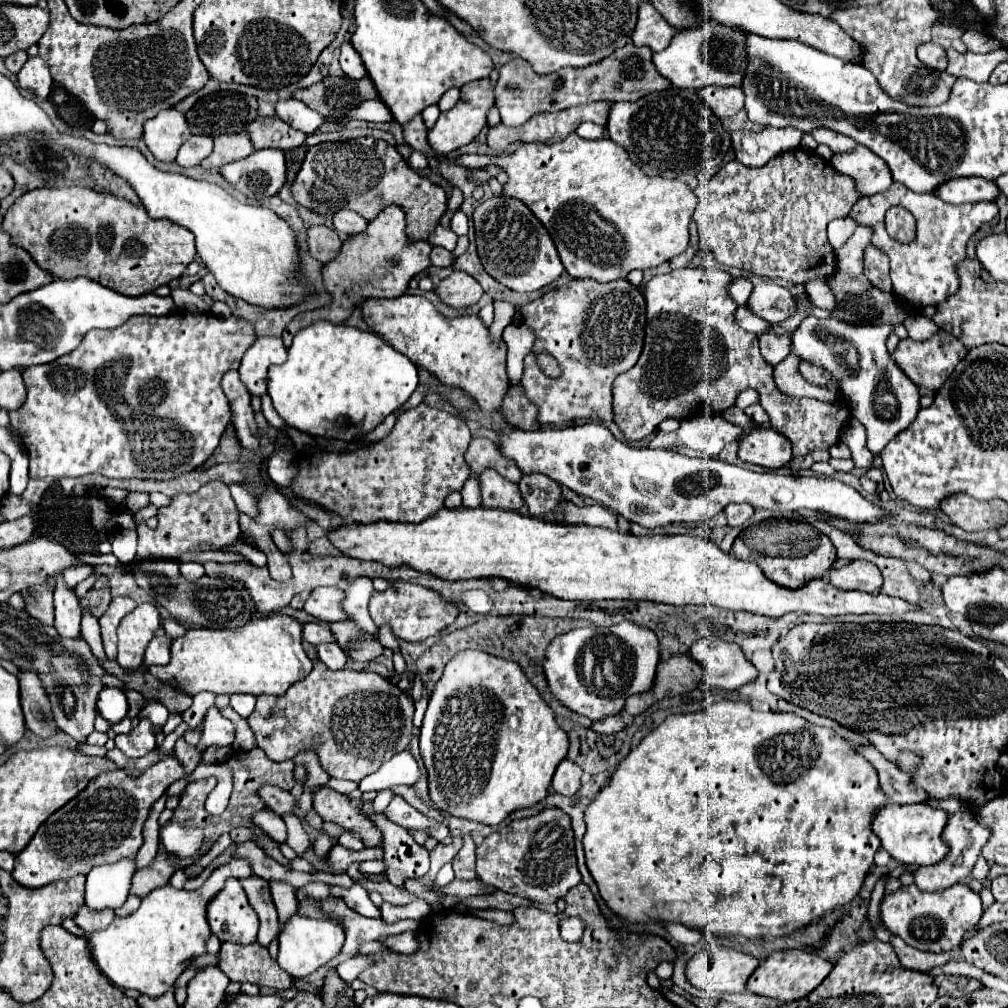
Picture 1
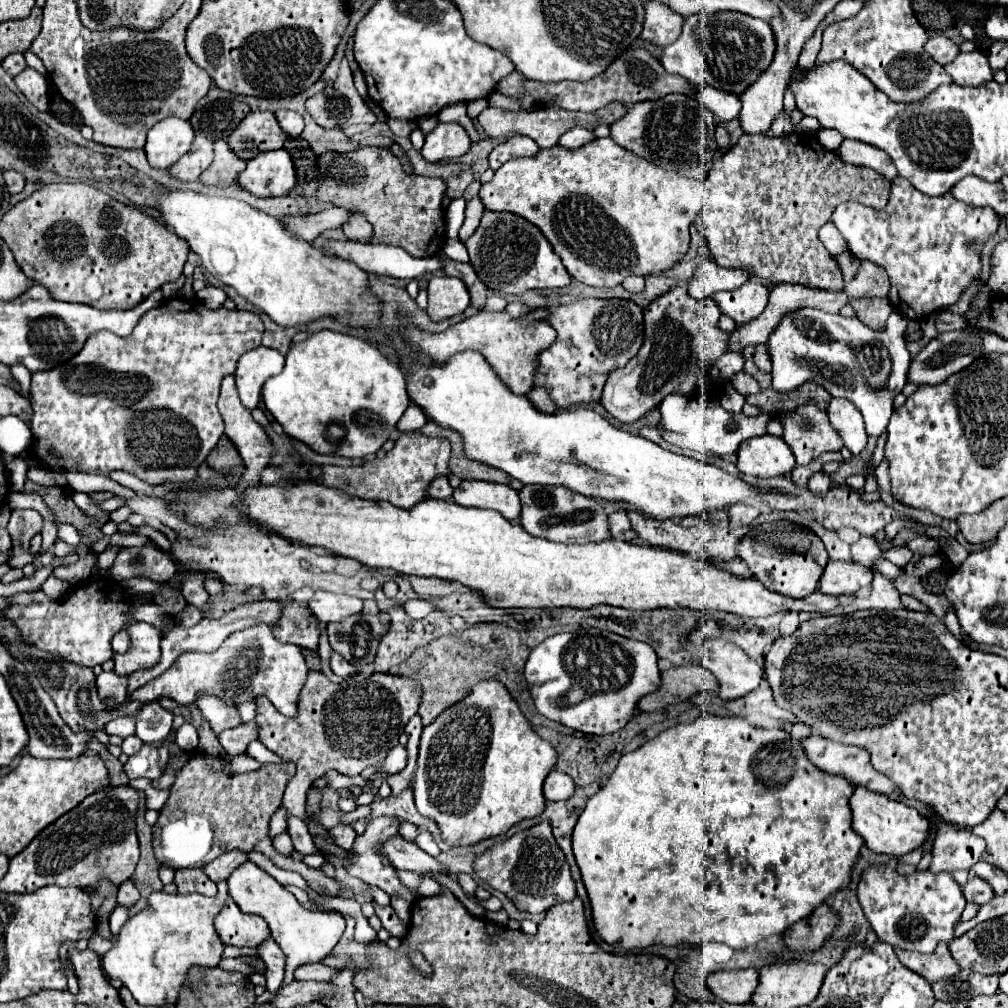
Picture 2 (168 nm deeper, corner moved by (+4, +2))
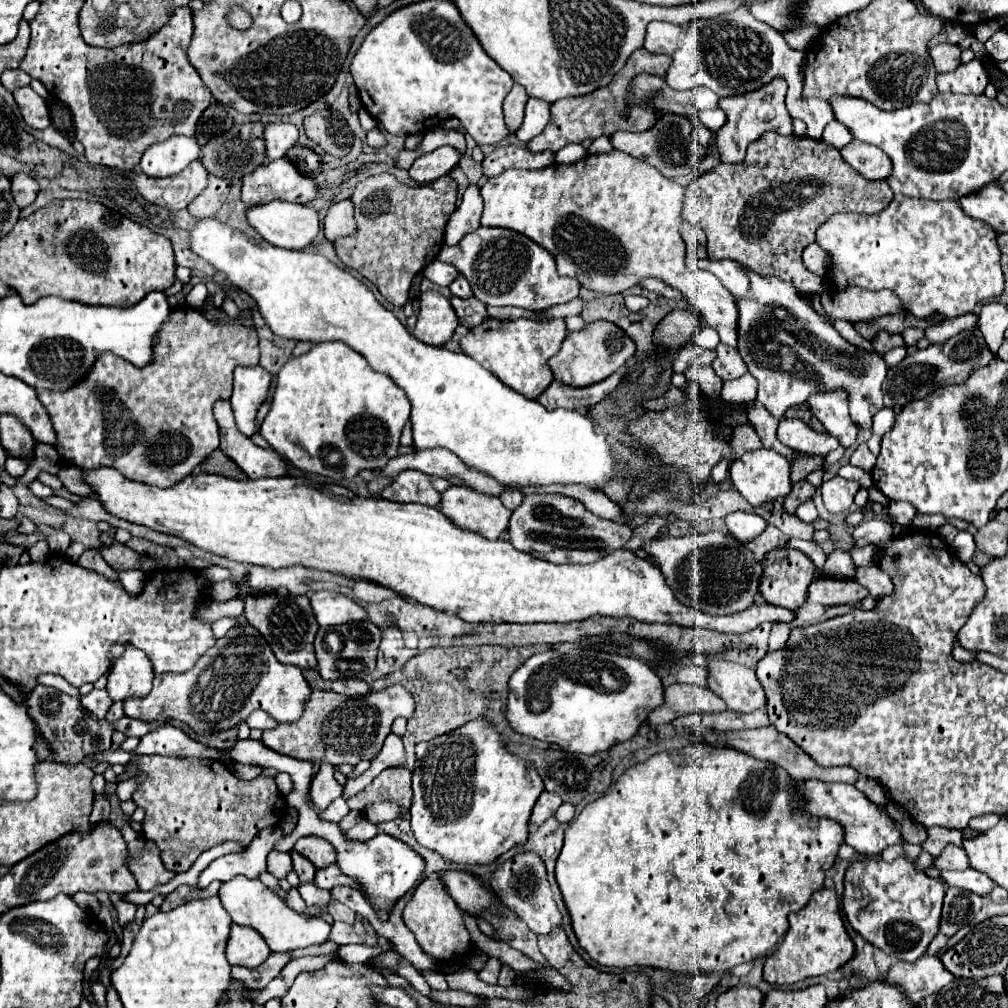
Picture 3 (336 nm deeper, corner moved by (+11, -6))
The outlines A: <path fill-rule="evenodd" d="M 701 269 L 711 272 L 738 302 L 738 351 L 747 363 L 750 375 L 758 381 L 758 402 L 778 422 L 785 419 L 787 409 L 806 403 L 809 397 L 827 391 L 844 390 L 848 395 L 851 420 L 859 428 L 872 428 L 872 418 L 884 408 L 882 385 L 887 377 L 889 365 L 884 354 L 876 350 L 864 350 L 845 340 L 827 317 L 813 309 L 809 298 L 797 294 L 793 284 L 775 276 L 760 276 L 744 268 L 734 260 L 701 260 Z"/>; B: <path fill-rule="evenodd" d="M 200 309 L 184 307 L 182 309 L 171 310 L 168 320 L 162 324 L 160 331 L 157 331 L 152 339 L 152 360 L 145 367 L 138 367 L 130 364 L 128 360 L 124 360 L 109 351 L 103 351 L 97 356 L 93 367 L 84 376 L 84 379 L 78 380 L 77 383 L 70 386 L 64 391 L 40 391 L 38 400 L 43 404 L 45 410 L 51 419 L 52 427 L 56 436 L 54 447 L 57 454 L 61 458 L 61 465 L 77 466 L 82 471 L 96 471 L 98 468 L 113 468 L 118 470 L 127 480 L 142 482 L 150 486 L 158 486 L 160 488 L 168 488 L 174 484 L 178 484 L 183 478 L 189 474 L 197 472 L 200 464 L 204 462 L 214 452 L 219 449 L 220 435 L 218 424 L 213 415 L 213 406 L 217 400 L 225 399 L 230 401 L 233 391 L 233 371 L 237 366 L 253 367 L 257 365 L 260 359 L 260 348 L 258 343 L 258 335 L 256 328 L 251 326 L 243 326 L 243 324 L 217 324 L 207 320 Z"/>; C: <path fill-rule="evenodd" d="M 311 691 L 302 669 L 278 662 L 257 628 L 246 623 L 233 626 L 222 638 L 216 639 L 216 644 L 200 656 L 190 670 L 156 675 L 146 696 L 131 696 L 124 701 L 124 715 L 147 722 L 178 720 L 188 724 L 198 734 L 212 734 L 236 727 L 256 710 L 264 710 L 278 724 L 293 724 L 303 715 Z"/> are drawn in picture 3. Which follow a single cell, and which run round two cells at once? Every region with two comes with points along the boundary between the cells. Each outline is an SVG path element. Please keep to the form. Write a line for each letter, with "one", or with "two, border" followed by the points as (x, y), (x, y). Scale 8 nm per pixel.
A: one
B: one
C: one

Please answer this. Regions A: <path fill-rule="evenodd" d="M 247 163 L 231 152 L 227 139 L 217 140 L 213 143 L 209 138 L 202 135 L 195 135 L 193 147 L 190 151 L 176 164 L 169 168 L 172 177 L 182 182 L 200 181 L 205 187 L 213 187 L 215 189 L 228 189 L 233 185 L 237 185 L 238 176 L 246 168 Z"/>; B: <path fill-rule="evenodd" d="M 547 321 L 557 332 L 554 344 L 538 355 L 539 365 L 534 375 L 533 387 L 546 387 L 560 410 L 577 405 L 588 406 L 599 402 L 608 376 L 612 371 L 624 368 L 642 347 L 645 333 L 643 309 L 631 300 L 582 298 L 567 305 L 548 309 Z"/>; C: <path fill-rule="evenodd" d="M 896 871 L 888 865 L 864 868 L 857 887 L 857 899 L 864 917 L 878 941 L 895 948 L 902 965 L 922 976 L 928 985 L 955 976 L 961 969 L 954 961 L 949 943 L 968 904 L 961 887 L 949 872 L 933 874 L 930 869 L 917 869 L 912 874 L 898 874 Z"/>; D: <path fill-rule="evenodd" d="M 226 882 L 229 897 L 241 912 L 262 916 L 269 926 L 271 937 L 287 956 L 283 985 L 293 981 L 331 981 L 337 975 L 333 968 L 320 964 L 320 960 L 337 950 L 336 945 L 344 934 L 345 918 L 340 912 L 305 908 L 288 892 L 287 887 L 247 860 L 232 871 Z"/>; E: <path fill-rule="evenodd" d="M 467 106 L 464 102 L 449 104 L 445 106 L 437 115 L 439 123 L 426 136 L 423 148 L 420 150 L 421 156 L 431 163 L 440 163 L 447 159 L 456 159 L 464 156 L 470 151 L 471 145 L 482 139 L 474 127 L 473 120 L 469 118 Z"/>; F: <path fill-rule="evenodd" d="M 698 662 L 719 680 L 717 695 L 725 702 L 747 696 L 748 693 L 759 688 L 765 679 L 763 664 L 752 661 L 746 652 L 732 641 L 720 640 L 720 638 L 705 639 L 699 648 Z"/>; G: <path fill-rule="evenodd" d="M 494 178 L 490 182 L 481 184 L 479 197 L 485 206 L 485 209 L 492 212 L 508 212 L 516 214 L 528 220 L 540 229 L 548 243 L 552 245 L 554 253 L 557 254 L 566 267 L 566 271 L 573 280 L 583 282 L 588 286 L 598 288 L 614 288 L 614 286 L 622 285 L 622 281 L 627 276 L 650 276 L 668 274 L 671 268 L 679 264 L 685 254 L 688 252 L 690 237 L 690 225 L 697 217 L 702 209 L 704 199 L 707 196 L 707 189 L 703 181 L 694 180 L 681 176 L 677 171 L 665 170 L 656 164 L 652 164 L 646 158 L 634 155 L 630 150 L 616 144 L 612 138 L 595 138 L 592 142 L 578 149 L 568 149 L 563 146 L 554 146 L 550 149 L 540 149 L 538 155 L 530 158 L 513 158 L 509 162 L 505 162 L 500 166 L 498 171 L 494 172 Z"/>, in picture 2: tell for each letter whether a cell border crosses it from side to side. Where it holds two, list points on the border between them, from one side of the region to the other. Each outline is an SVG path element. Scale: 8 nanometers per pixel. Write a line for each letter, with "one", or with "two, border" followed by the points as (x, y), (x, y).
A: two, border (213, 143), (213, 160), (198, 177), (199, 180)
B: one
C: two, border (948, 943), (939, 942), (933, 951), (927, 953), (900, 948), (895, 949)
D: two, border (319, 963), (310, 962), (300, 965), (293, 972), (294, 980)
E: two, border (439, 123), (459, 123), (473, 142)
F: one
G: one

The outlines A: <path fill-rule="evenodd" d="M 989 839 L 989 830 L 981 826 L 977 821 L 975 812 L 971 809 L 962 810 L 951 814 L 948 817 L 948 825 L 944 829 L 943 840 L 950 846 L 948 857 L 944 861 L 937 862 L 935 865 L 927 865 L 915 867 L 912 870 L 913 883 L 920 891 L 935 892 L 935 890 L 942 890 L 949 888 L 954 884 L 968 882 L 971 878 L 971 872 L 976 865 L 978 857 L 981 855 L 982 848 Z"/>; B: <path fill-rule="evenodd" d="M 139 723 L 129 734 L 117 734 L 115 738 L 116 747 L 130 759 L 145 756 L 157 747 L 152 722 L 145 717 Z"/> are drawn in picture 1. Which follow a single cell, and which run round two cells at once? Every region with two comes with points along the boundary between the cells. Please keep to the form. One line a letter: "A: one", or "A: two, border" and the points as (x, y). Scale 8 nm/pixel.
A: one
B: one

